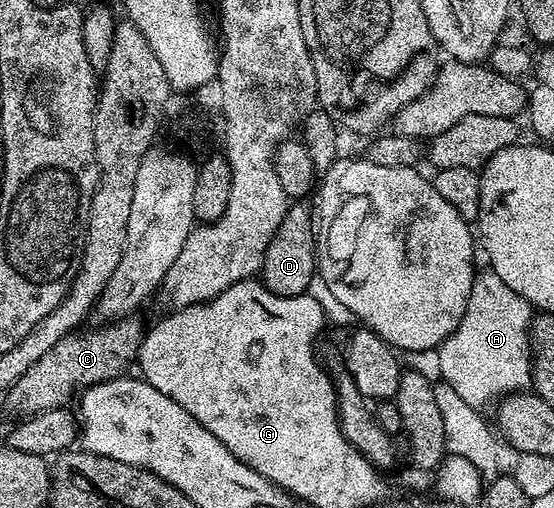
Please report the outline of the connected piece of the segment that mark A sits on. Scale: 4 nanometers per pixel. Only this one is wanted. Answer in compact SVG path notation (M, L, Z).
M491 268L483 269L473 275L466 311L458 328L437 349L442 380L450 384L465 402L479 410L531 385L528 330L534 316L530 302Z

